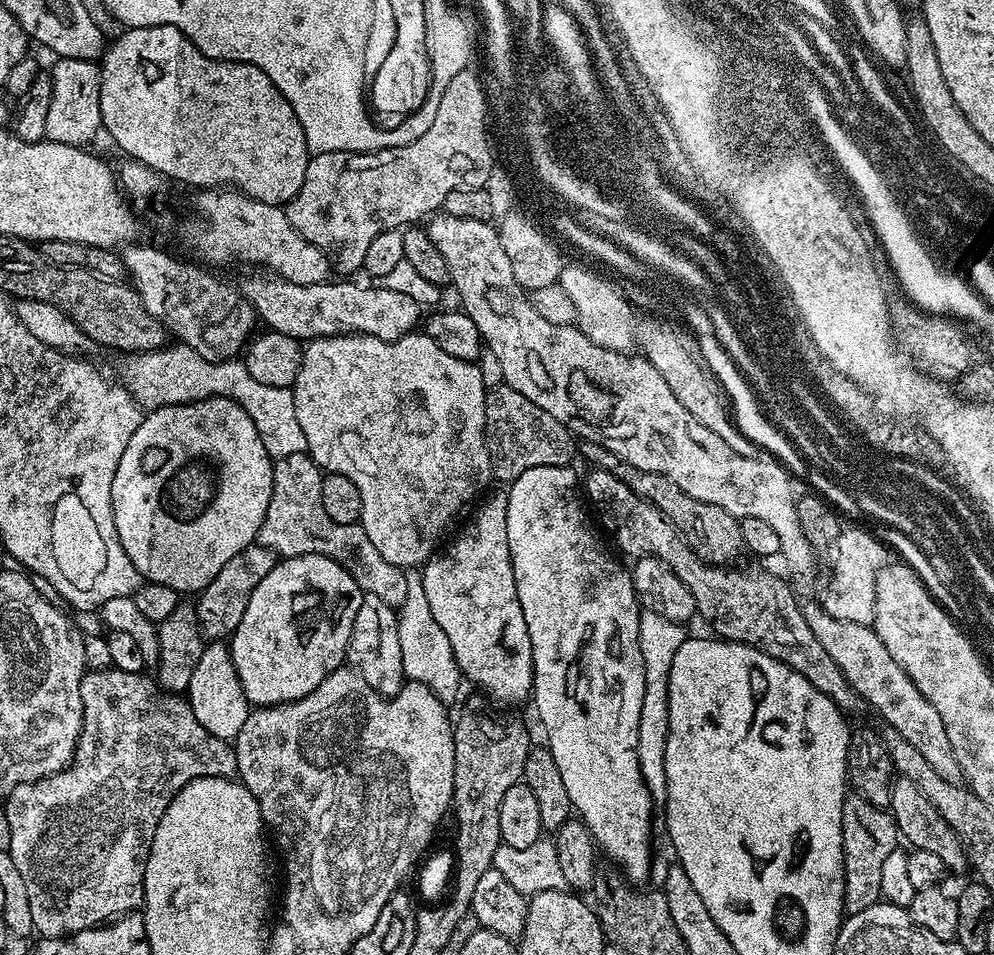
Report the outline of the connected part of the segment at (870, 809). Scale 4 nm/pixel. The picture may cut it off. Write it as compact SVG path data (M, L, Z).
M845 795L842 806L842 850L844 851L844 910L848 916L882 900L882 866L891 852L897 851L898 833L892 813L876 807L865 796Z

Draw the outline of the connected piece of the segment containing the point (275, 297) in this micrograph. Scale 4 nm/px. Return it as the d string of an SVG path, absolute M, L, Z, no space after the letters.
M256 274L248 276L238 291L252 303L252 309L261 321L264 320L271 331L286 334L301 342L317 340L323 336L373 336L383 340L397 340L408 335L421 323L422 306L414 302L414 298L406 298L406 294L398 294L394 290L386 290L383 286L363 288L360 284L295 284L286 282L280 276Z

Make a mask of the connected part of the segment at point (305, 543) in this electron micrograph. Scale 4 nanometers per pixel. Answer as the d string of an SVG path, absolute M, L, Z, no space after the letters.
M292 454L273 463L270 506L266 506L266 518L256 535L256 543L280 558L302 554L334 558L364 592L382 598L382 602L394 609L406 602L404 572L378 554L366 530L359 524L339 524L326 518L326 510L322 510L322 470L307 454Z

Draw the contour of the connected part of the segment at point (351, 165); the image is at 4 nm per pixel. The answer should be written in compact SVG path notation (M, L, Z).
M438 108L438 115L430 122L430 130L426 130L426 134L422 134L422 138L410 142L404 148L383 148L377 152L317 152L309 159L306 166L306 178L302 182L298 194L294 194L294 198L286 205L290 226L294 226L294 230L298 230L298 234L302 234L302 238L306 238L306 242L318 246L318 250L322 250L322 254L326 254L333 273L356 271L359 273L363 269L366 250L369 248L370 242L374 242L374 238L378 238L380 232L395 228L403 229L405 226L415 225L417 222L431 217L437 210L443 209L446 194L450 194L450 190L485 187L484 176L488 176L488 144L484 144L484 132L489 127L488 110L466 110L464 108L464 116L454 118L454 110Z

